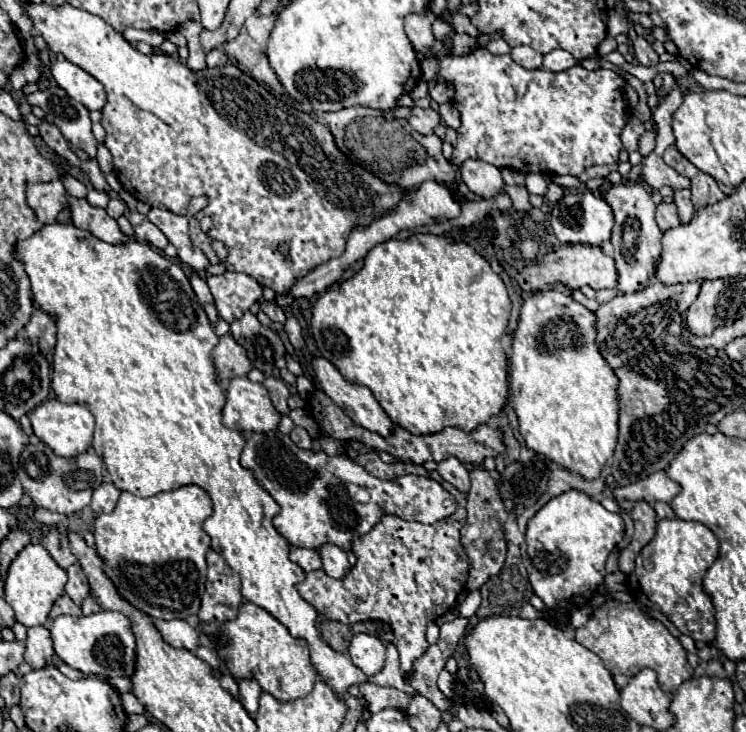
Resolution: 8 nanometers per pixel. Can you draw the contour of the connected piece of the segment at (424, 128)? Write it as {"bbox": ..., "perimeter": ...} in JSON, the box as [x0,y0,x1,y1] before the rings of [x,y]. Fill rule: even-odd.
{"bbox":[408,107,440,135],"perimeter":[[[414,107],[412,109],[412,117],[408,119],[408,123],[422,135],[432,135],[434,133],[434,127],[440,125],[440,115],[434,107],[428,107],[428,109],[420,109],[420,107]]]}

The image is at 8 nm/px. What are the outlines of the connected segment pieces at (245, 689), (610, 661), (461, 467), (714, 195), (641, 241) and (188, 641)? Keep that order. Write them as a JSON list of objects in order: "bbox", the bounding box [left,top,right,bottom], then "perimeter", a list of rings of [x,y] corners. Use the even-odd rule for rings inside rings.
[{"bbox":[238,679,262,715],"perimeter":[[[240,679],[238,685],[240,685],[240,703],[244,705],[244,709],[250,715],[254,715],[258,709],[258,697],[262,693],[258,681],[256,679]]]},{"bbox":[574,601,694,695],"perimeter":[[[606,601],[602,607],[594,609],[586,625],[576,629],[574,639],[594,651],[612,675],[634,677],[640,669],[650,667],[656,671],[664,693],[670,695],[674,695],[676,689],[694,675],[694,669],[686,657],[686,649],[680,645],[680,641],[660,621],[646,617],[636,601]]]},{"bbox":[438,457,470,491],"perimeter":[[[448,457],[444,461],[438,463],[438,473],[442,475],[442,479],[450,481],[458,491],[468,491],[470,489],[470,477],[468,477],[468,469],[464,463],[460,463],[456,457]]]},{"bbox":[692,173,726,209],"perimeter":[[[698,173],[694,179],[692,179],[692,203],[696,209],[704,209],[708,205],[714,205],[716,201],[722,201],[726,195],[720,191],[718,183],[706,175],[706,173]]]},{"bbox":[604,183,662,293],"perimeter":[[[640,183],[610,185],[604,191],[604,199],[608,201],[608,205],[612,207],[614,217],[616,217],[616,225],[612,229],[612,245],[614,245],[616,267],[620,273],[618,289],[622,293],[642,291],[642,289],[646,289],[648,281],[654,277],[656,267],[660,263],[660,255],[662,255],[662,243],[660,243],[662,231],[658,229],[658,225],[654,221],[656,205]]]},{"bbox":[154,619,198,651],"perimeter":[[[170,619],[170,621],[154,621],[156,627],[160,629],[164,641],[172,647],[182,647],[188,651],[198,649],[198,631],[190,627],[184,619]]]}]

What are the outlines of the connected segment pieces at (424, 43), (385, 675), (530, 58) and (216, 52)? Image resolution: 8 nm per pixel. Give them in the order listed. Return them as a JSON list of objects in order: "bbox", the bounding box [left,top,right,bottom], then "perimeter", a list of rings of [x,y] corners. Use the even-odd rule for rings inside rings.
[{"bbox":[406,9,436,59],"perimeter":[[[428,9],[424,13],[412,13],[406,17],[406,33],[414,45],[416,51],[424,55],[424,59],[432,59],[432,43],[434,43],[434,33],[432,33],[432,23],[436,21],[436,15]]]},{"bbox":[372,669,408,689],"perimeter":[[[384,669],[380,675],[372,677],[372,681],[378,683],[378,685],[384,685],[384,687],[388,687],[388,685],[394,685],[398,689],[408,687],[408,685],[404,685],[404,679],[400,677],[400,669]]]},{"bbox":[512,45,542,69],"perimeter":[[[520,45],[520,47],[514,47],[512,49],[512,59],[522,65],[524,69],[540,69],[542,67],[542,55],[538,51],[534,51],[532,47],[528,45]]]},{"bbox":[206,49,228,67],"perimeter":[[[212,49],[212,51],[206,55],[208,67],[220,67],[220,65],[224,65],[226,61],[228,61],[228,57],[224,55],[222,49]]]}]

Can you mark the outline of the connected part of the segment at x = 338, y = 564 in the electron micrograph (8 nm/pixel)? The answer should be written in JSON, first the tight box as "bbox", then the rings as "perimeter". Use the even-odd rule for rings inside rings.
{"bbox":[318,543,350,579],"perimeter":[[[326,543],[322,547],[318,547],[318,555],[322,559],[322,569],[334,577],[334,579],[340,579],[344,577],[348,571],[350,571],[350,563],[346,559],[346,551],[332,545],[332,543]]]}

